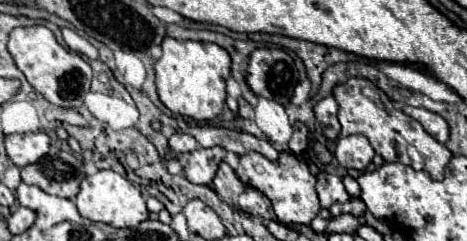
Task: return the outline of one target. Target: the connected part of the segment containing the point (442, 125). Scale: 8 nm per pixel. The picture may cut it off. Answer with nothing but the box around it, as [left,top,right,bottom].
[403,105,449,143]

